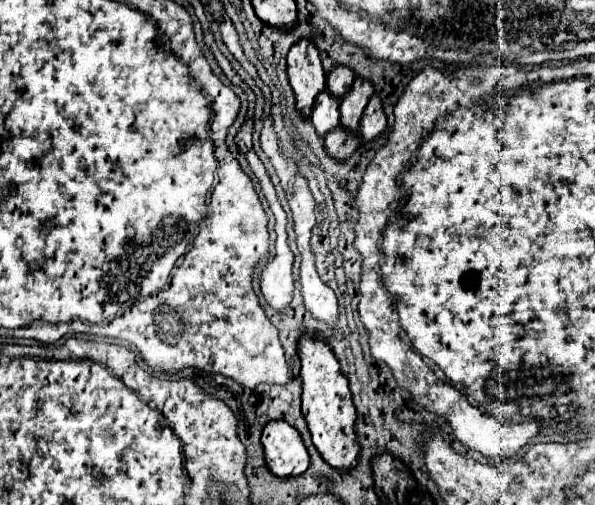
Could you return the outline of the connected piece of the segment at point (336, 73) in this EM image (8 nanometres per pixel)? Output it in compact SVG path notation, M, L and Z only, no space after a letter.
M337 66L337 68L331 68L331 72L327 74L327 90L333 94L333 96L345 96L351 88L355 80L355 72L351 68L345 68L345 66Z

